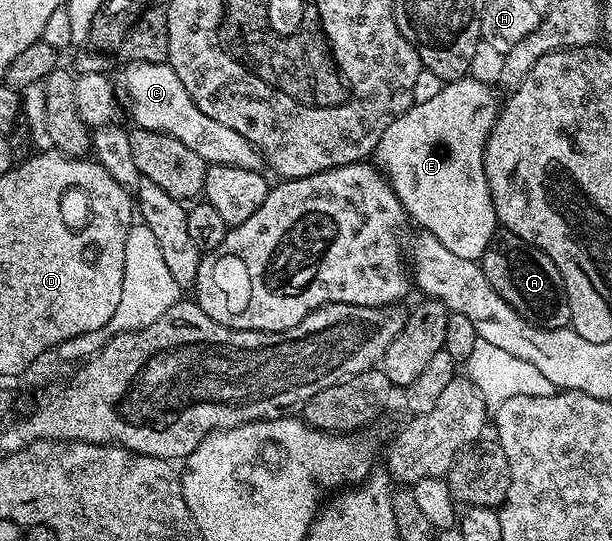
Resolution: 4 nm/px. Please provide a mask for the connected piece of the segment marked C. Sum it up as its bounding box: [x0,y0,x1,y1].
[124,61,262,170]

